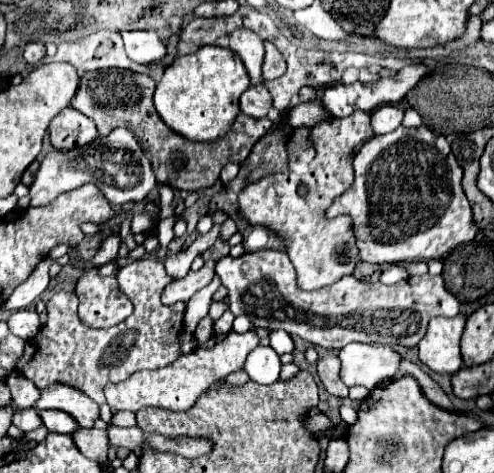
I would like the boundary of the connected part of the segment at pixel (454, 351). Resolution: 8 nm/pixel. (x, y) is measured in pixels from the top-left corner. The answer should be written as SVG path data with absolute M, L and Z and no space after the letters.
M456 315L452 319L434 317L428 323L426 335L418 343L418 355L434 373L454 375L462 367L460 335L464 331L464 323L464 315Z

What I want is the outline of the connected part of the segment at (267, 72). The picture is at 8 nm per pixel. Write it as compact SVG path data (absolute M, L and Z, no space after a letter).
M270 41L264 43L264 47L266 47L266 55L264 55L264 65L262 65L262 79L268 81L268 79L282 77L286 73L286 61L282 59L280 51Z

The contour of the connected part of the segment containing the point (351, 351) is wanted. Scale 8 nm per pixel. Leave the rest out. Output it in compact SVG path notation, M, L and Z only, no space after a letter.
M350 343L340 349L338 357L342 361L340 377L344 385L362 385L370 391L392 379L400 363L400 355L388 345Z

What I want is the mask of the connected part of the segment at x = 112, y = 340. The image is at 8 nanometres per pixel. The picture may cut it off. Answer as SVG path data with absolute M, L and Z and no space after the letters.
M156 259L130 261L118 271L120 291L130 297L134 313L124 319L120 325L110 329L88 329L78 317L78 299L74 293L56 293L48 301L48 321L38 331L38 335L28 341L22 359L16 369L28 377L38 389L44 389L50 383L66 383L80 389L98 405L106 403L104 385L120 383L132 373L142 369L160 369L170 365L180 355L178 333L182 331L184 303L162 305L160 295L164 287L172 281L166 273L164 263Z

